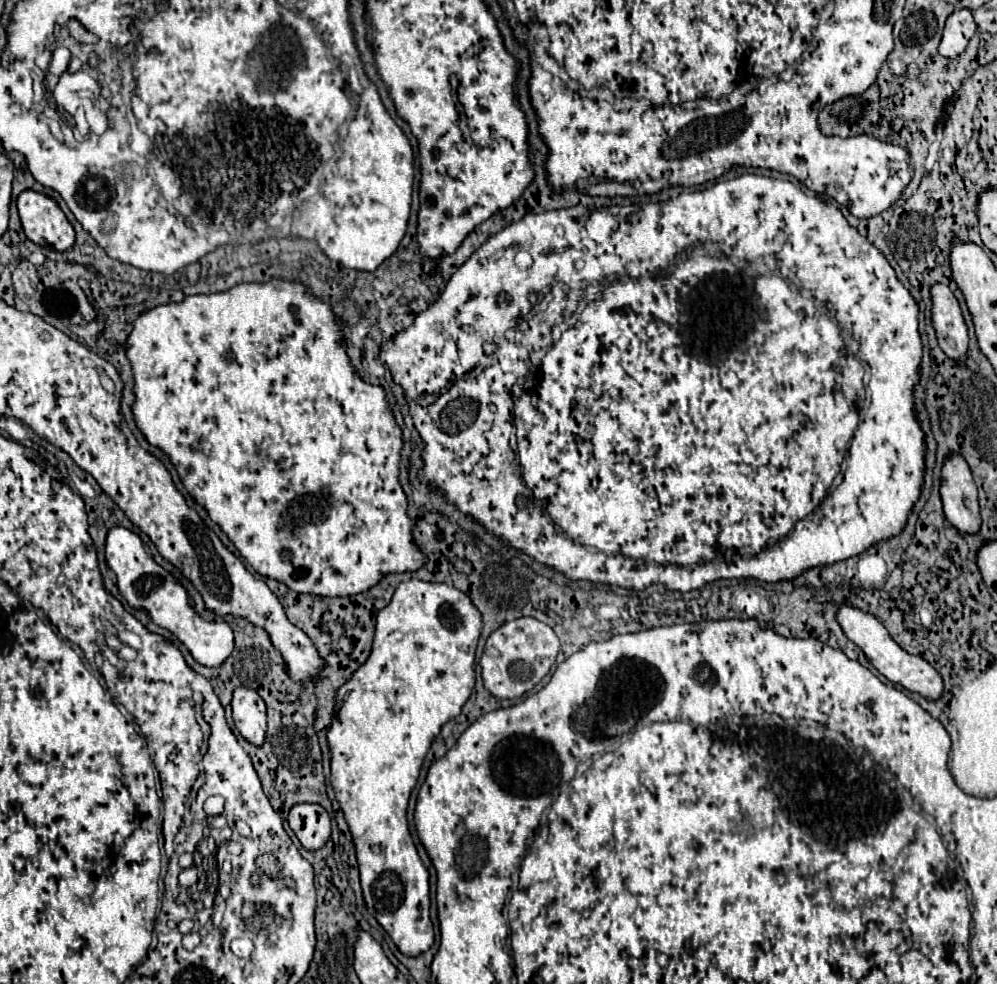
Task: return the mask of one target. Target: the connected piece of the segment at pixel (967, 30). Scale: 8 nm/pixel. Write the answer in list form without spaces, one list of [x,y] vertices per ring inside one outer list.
[[[951,14],[947,18],[943,38],[939,44],[939,54],[943,58],[957,58],[965,52],[973,36],[973,18],[971,14]]]

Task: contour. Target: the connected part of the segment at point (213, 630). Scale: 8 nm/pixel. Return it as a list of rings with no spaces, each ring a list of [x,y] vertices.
[[[123,526],[111,528],[107,534],[105,554],[107,554],[109,568],[117,574],[117,588],[119,588],[121,596],[129,602],[129,606],[147,610],[149,616],[153,618],[153,622],[159,624],[161,628],[171,630],[189,648],[191,656],[199,664],[221,666],[225,662],[225,658],[233,652],[233,630],[229,628],[229,624],[225,620],[219,620],[219,622],[203,620],[195,612],[187,590],[179,582],[175,582],[173,574],[163,570],[145,552],[145,546],[135,532],[131,532]]]

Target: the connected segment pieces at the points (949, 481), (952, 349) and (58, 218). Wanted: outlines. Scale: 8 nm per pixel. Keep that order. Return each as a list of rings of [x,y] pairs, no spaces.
[[[949,456],[943,464],[941,500],[945,518],[957,528],[957,532],[977,534],[977,528],[981,528],[977,488],[971,470],[961,456]]]
[[[935,284],[931,288],[931,296],[933,296],[933,326],[937,330],[939,346],[955,364],[961,364],[961,360],[965,360],[969,350],[969,332],[959,302],[945,284]]]
[[[25,190],[17,198],[17,208],[25,236],[39,246],[53,246],[57,252],[65,252],[75,242],[75,232],[55,200]]]

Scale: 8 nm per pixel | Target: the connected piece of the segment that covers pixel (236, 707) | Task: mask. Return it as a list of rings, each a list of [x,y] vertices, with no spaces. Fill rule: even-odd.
[[[251,688],[233,690],[233,720],[237,730],[251,744],[261,746],[265,740],[265,702]]]

